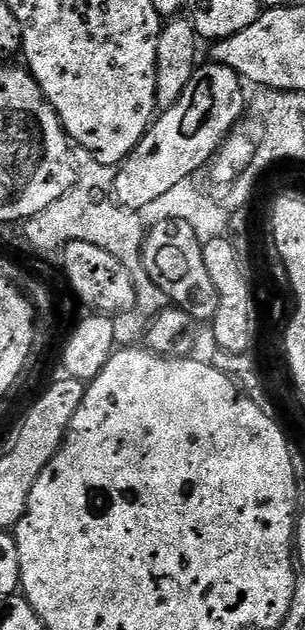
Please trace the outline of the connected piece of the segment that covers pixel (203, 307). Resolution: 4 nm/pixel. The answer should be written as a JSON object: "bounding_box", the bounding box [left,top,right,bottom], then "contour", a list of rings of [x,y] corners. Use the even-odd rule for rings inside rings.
{"bounding_box":[143,221,218,323],"contour":[[[168,221],[149,229],[144,238],[143,263],[149,279],[167,300],[168,297],[172,300],[169,302],[175,308],[185,312],[193,322],[211,323],[218,311],[218,287],[214,287],[210,271],[206,271],[204,246],[189,223]]]}

